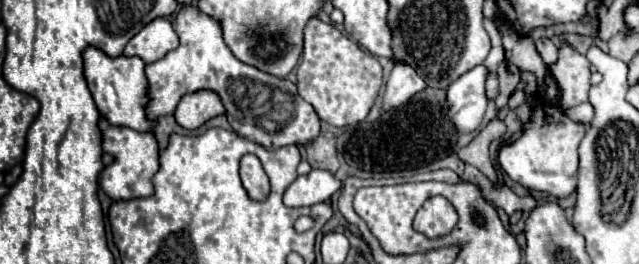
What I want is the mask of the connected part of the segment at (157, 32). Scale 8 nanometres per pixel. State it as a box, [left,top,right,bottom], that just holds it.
[124,18,178,62]

